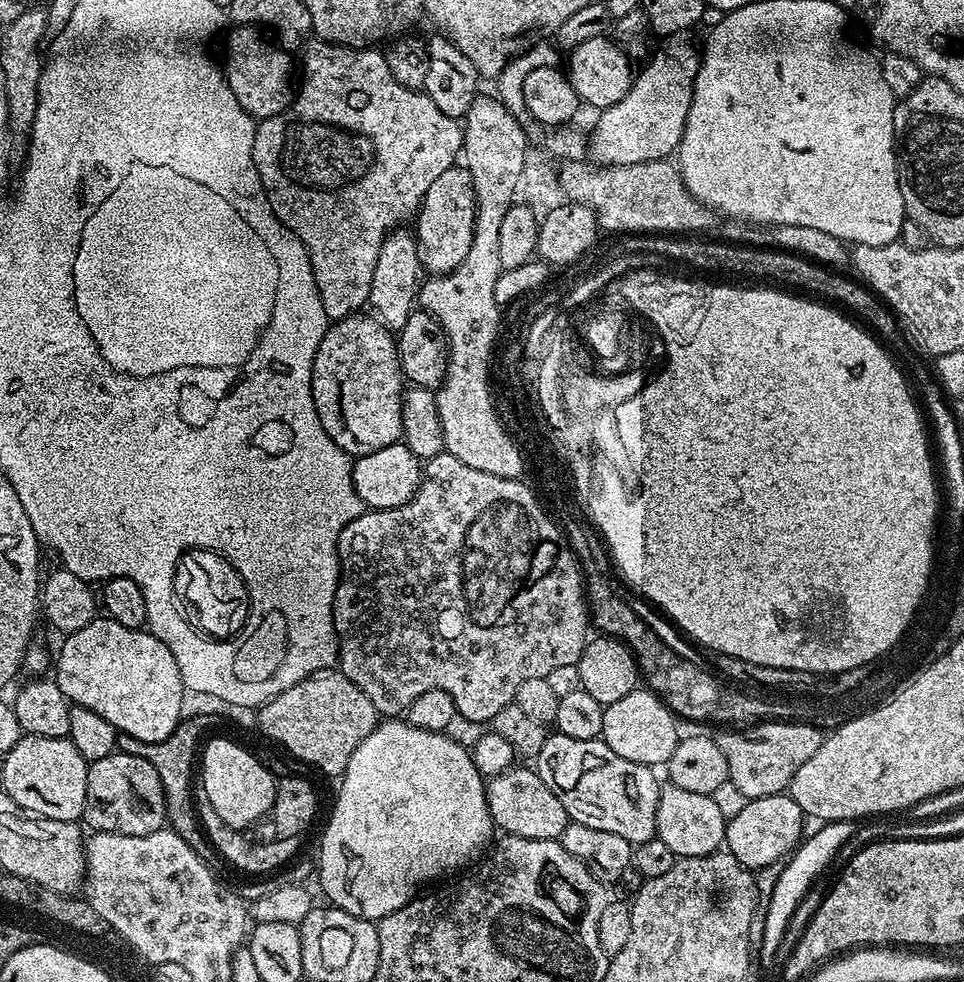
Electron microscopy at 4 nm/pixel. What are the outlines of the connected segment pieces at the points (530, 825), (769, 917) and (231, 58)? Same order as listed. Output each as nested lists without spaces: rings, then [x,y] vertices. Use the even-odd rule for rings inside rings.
[[[513,766],[501,776],[491,777],[484,785],[484,793],[493,825],[509,836],[559,840],[562,830],[566,830],[570,822],[566,806],[558,802],[558,797],[550,790],[550,786],[546,786],[546,782],[542,782],[540,775],[531,767]]]
[[[831,821],[820,826],[820,830],[811,834],[791,853],[787,862],[781,867],[778,882],[774,890],[767,897],[762,938],[758,940],[758,955],[761,965],[777,963],[778,942],[789,924],[790,916],[798,906],[798,902],[805,896],[808,889],[813,887],[816,878],[833,860],[836,852],[853,836],[855,823],[853,821]],[[811,836],[811,837],[810,837]]]
[[[236,26],[231,30],[232,37],[228,40],[224,64],[222,60],[222,71],[238,106],[242,106],[242,110],[246,110],[257,121],[267,120],[270,116],[286,111],[294,99],[292,60],[288,57],[291,55],[271,39],[263,40],[259,27]]]

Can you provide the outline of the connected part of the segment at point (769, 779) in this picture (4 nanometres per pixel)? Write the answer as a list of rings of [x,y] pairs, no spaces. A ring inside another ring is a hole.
[[[783,719],[773,724],[761,722],[747,730],[724,730],[719,733],[720,749],[726,754],[728,782],[743,794],[747,801],[781,795],[798,774],[798,766],[806,766],[822,746],[825,733],[815,723],[789,723]]]

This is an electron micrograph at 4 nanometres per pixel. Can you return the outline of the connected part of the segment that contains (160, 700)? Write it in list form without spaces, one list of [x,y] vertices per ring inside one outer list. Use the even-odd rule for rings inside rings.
[[[107,618],[92,619],[77,632],[67,633],[63,640],[60,653],[54,656],[54,679],[68,701],[75,707],[94,710],[94,714],[113,724],[117,733],[151,744],[170,738],[182,719],[180,711],[184,708],[186,689],[182,674],[178,674],[178,662],[174,662],[174,654],[166,650],[161,640],[154,638],[147,630],[127,628]]]

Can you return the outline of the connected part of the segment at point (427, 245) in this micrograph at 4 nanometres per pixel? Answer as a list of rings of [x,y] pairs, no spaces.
[[[453,166],[442,170],[434,182],[430,182],[430,190],[426,190],[424,202],[415,217],[417,254],[420,267],[432,276],[444,276],[453,272],[470,254],[470,246],[476,229],[476,191],[472,189],[472,176],[467,168]]]

